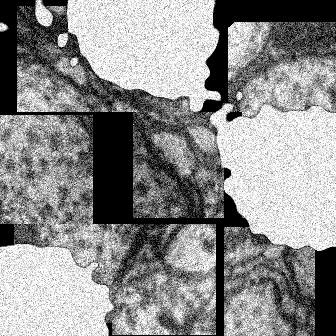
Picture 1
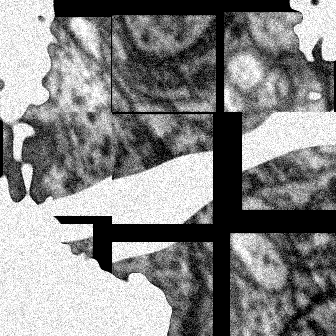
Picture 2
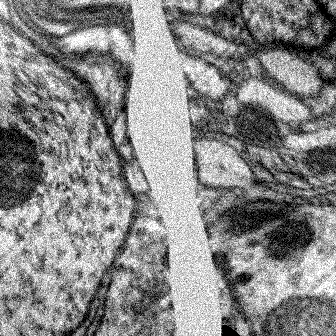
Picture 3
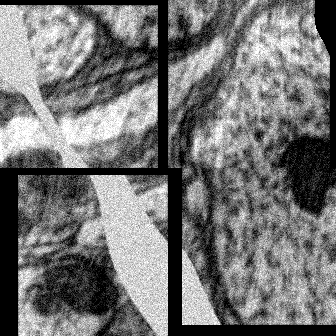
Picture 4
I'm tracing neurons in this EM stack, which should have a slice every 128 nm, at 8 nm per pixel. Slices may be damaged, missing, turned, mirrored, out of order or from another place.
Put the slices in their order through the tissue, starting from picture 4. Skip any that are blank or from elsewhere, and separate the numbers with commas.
4, 3, 1, 2

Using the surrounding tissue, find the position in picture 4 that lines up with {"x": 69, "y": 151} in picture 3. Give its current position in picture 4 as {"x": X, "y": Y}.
{"x": 247, "y": 164}

